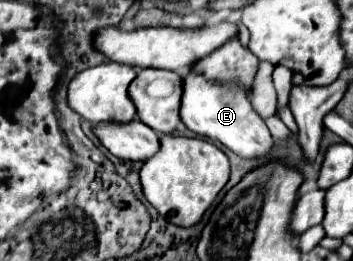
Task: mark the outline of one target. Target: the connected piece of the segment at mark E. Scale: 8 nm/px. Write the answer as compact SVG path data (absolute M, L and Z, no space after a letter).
M186 74L184 76L184 94L182 94L182 108L180 108L182 122L208 140L216 140L236 152L240 158L254 158L254 160L272 160L274 138L264 124L264 120L254 112L248 96L244 90L232 86L220 86L216 82L208 82L204 76Z

